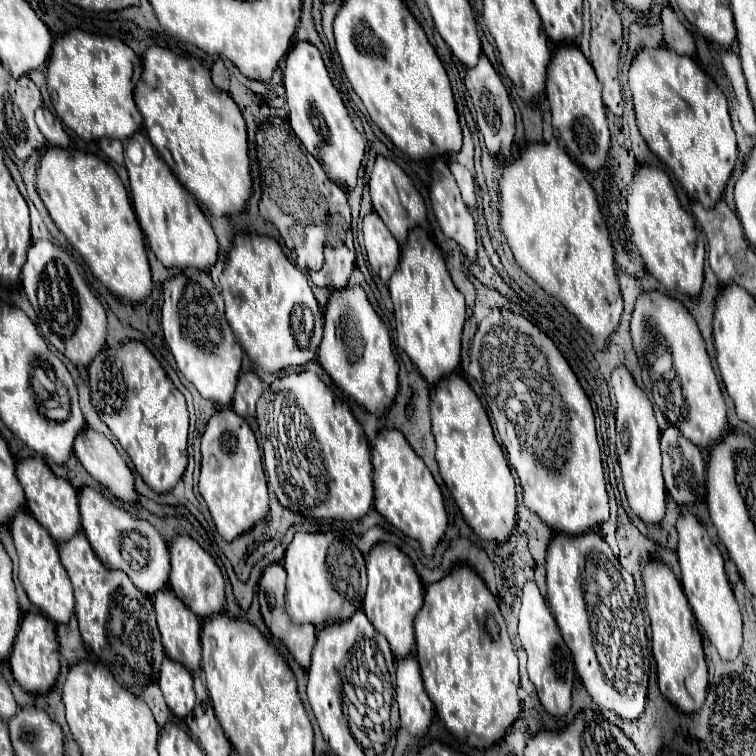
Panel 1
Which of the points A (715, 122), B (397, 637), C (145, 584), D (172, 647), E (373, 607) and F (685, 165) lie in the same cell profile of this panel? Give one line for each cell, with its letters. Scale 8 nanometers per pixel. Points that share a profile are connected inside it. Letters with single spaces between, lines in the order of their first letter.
A F
B E
C
D

